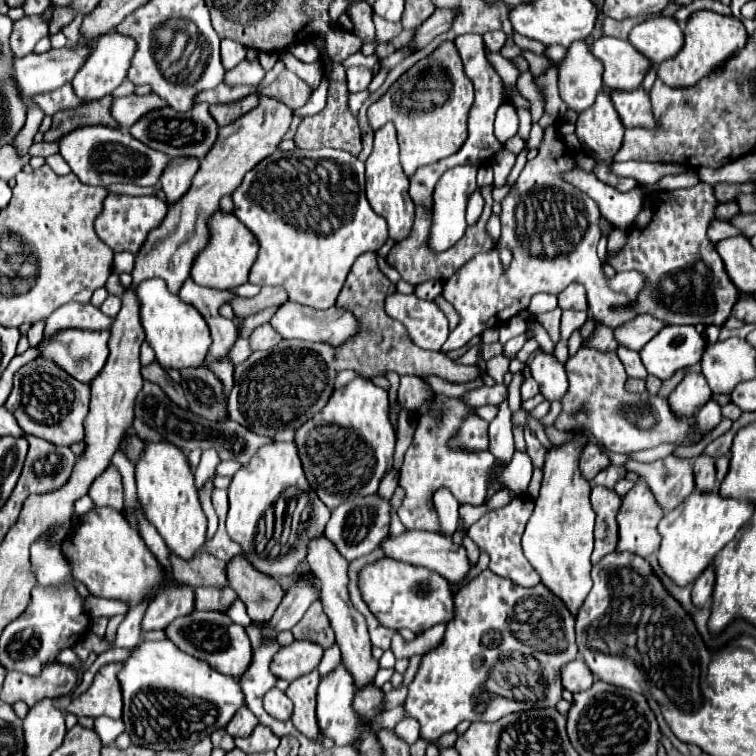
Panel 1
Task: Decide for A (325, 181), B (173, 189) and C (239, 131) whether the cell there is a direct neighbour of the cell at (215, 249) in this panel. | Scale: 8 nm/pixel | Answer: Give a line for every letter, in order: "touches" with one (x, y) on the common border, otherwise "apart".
A: touches (253, 236)
B: apart
C: touches (205, 243)

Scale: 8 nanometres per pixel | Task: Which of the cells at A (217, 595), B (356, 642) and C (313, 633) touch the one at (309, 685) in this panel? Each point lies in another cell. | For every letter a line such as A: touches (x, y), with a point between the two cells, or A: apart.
A: apart
B: apart
C: apart

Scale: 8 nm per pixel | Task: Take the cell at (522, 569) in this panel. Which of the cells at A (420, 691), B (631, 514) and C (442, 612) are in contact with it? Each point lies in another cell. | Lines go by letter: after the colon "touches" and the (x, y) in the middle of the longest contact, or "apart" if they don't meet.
A: touches (512, 580)
B: apart
C: apart

